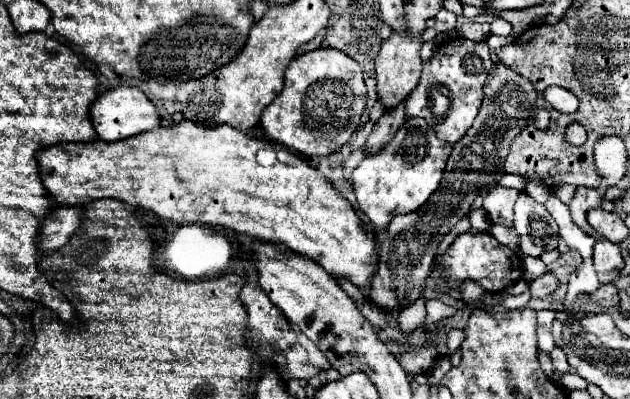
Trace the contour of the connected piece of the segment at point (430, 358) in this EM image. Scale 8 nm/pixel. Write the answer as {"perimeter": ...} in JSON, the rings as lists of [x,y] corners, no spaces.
{"perimeter":[[[426,345],[418,351],[412,351],[412,353],[402,353],[398,355],[400,359],[400,365],[404,367],[406,373],[410,373],[410,379],[418,373],[428,373],[436,361],[436,351],[434,351],[434,345]]]}

